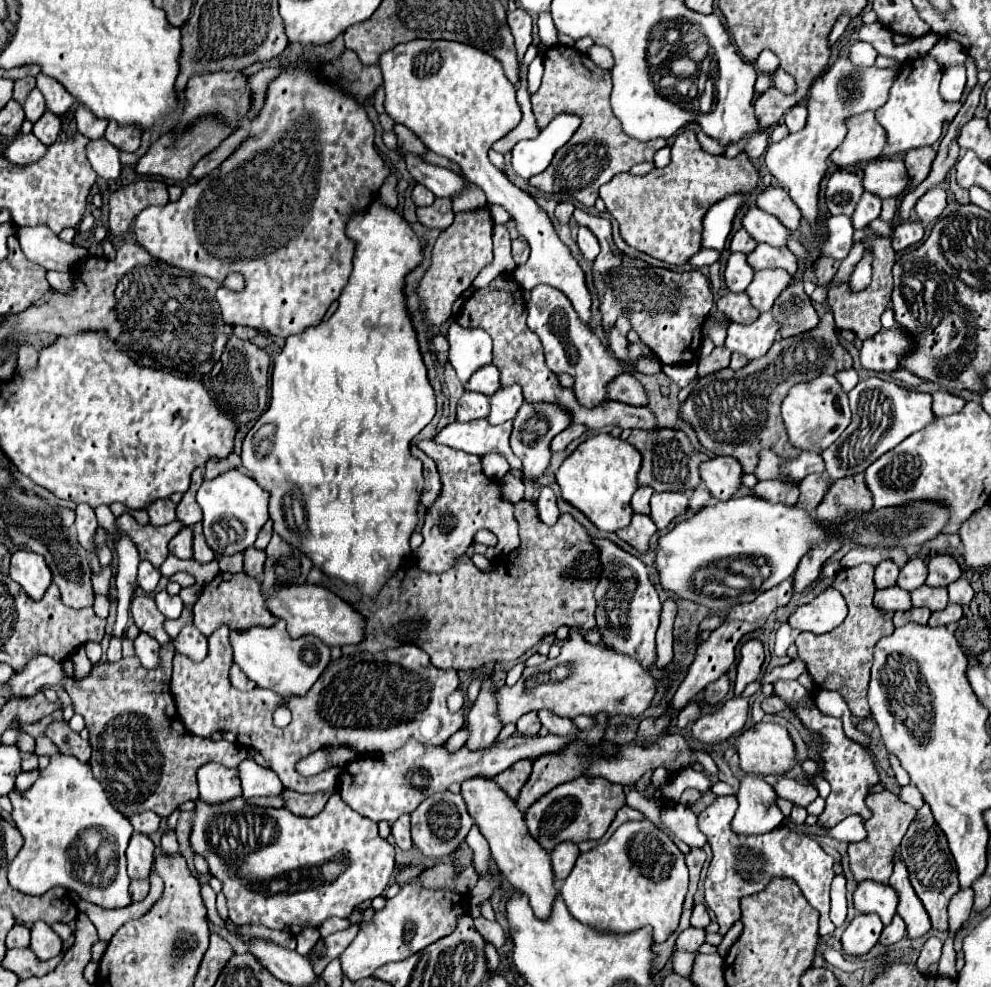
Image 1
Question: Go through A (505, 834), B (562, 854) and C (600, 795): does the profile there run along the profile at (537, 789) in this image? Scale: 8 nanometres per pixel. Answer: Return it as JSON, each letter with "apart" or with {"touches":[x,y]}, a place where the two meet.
{"A":{"touches":[517,806]},"B":"apart","C":{"touches":[552,788]}}

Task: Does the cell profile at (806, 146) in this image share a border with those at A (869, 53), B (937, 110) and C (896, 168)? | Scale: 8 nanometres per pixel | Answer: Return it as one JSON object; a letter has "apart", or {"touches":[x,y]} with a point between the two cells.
{"A":{"touches":[855,64]},"B":{"touches":[889,91]},"C":"apart"}

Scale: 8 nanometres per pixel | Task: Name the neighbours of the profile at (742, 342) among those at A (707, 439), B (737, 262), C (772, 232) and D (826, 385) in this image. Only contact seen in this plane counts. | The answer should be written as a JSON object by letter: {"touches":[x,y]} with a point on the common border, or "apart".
{"A":{"touches":[764,353]},"B":"apart","C":"apart","D":"apart"}

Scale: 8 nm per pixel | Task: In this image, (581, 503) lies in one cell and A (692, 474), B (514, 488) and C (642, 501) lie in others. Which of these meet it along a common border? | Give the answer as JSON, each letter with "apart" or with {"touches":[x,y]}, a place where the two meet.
{"A":{"touches":[641,460]},"B":"apart","C":{"touches":[630,499]}}

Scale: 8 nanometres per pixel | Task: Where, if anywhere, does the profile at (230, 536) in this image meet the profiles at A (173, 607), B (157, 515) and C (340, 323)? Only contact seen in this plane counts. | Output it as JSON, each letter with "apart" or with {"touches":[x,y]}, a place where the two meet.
{"A":"apart","B":"apart","C":{"touches":[266,492]}}

